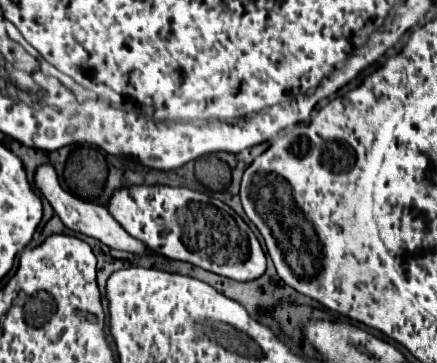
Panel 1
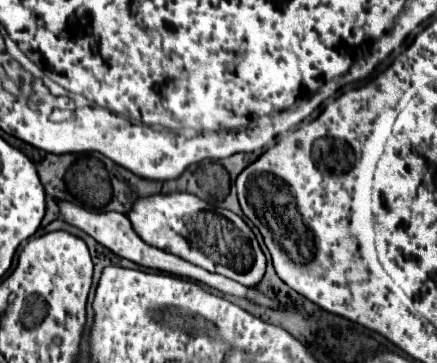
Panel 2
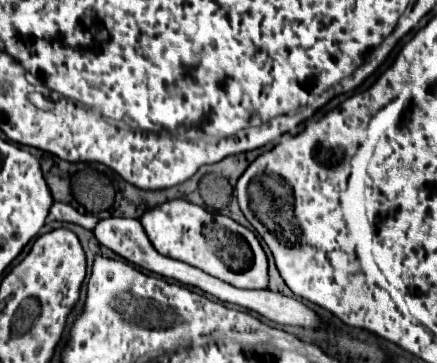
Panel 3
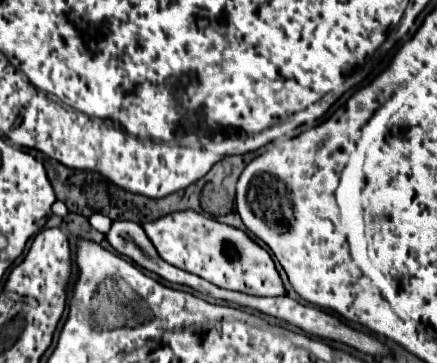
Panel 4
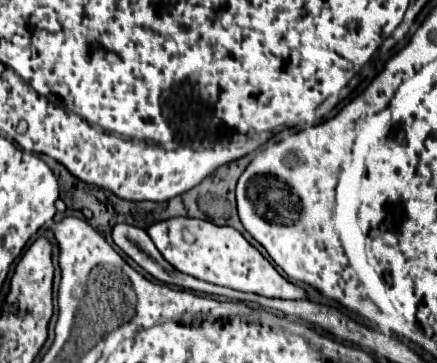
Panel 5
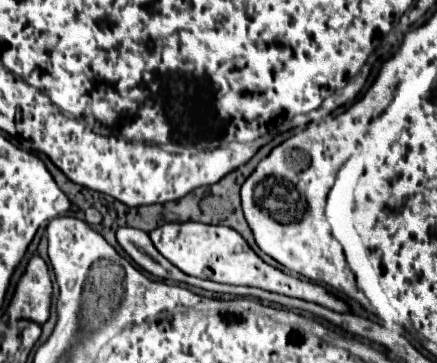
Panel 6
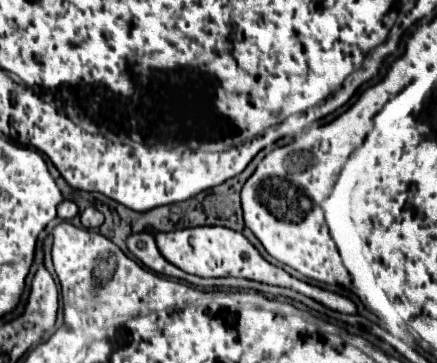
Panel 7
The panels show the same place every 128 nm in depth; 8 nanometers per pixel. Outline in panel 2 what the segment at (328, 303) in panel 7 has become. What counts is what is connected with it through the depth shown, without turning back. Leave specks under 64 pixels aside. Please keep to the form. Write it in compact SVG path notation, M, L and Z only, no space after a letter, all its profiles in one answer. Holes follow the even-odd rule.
M188 192L140 198L128 212L132 226L144 242L164 252L172 252L208 272L222 274L244 286L256 286L266 270L266 258L256 244L254 232L236 214L216 214L208 202Z

